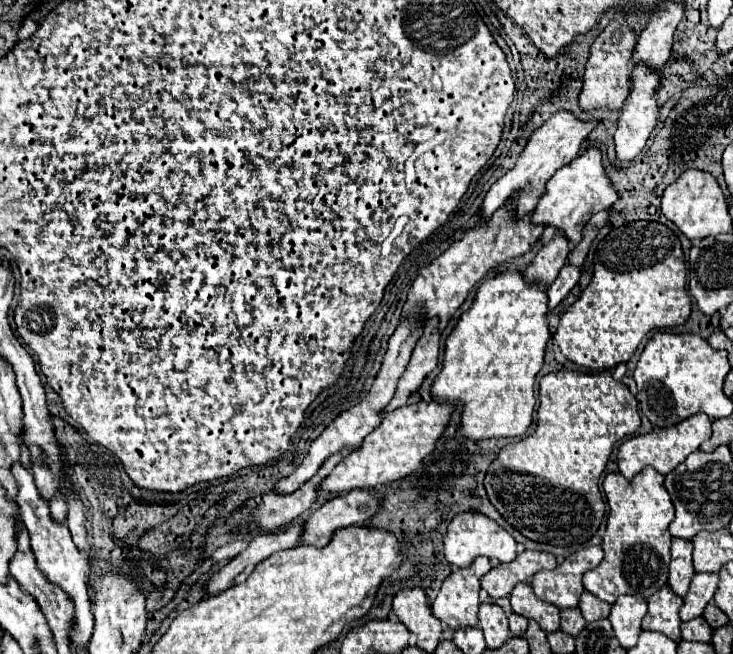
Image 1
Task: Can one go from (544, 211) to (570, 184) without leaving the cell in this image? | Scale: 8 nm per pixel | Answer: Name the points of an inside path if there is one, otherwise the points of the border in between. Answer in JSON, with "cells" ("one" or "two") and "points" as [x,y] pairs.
{"cells":"one","points":[[544,208]]}

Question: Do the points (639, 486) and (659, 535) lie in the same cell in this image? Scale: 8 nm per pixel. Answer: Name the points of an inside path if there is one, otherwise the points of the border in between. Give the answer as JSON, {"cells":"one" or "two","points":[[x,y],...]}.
{"cells":"one","points":[[646,511]]}

